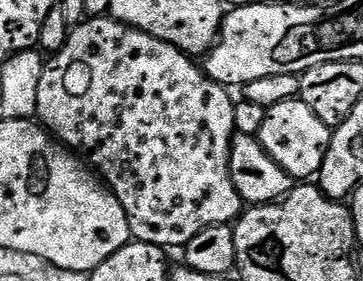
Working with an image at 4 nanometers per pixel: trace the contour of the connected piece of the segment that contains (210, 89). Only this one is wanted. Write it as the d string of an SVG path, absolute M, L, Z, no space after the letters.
M110 16L88 17L68 33L67 42L57 53L46 59L41 72L41 85L37 87L38 121L68 150L86 159L107 189L115 193L121 208L125 208L131 237L136 242L148 242L164 248L172 248L171 246L182 248L189 240L193 240L197 232L205 232L205 228L234 223L245 209L243 198L237 192L237 188L233 188L233 176L229 172L231 141L236 136L233 124L236 99L231 98L232 91L228 87L214 82L206 69L195 62L198 61L193 60L192 55L183 53L173 44L165 40L157 40L151 34L126 26Z

